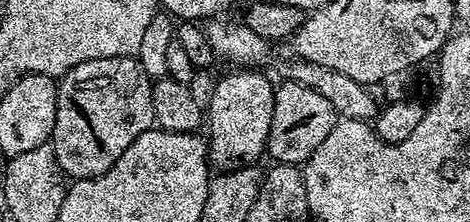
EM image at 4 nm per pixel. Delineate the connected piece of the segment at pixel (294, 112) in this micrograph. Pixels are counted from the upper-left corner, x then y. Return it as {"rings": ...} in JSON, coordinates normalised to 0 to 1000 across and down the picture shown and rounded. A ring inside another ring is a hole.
{"rings":[[[602,360],[585,396],[583,477],[579,482],[579,572],[570,590],[566,689],[583,703],[581,721],[594,743],[649,748],[651,721],[698,626],[698,590],[717,563],[723,532],[711,505],[706,464],[664,410],[664,392],[647,392],[628,365]]]}

